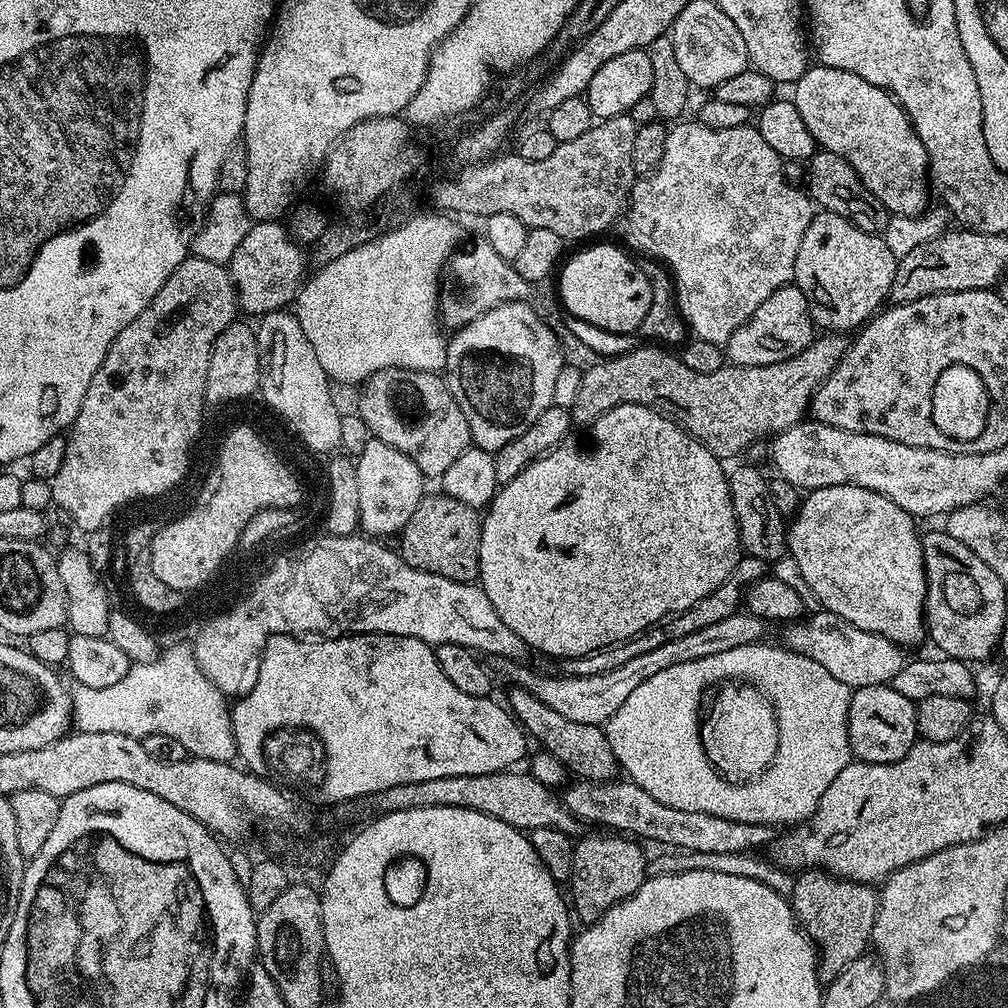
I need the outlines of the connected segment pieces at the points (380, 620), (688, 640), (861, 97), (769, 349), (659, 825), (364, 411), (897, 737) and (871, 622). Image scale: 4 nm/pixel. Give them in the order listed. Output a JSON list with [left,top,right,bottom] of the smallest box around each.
[[194,534,530,698],[497,610,766,724],[794,66,930,216],[726,283,814,368],[562,778,778,854],[358,368,472,478],[848,684,918,764],[788,486,926,644]]

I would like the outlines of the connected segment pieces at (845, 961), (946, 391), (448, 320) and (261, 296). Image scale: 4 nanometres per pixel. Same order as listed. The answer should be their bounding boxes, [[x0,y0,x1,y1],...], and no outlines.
[[790,868,880,981],[936,362,1000,456],[438,238,530,330],[230,220,305,318]]

